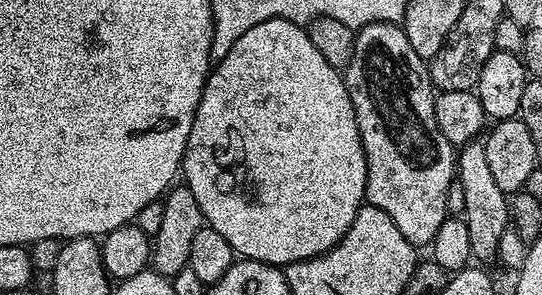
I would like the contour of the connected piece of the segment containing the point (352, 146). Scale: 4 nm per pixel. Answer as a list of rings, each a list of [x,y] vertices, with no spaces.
[[[286,18],[264,20],[264,24],[248,28],[248,32],[244,32],[244,36],[240,36],[240,40],[228,48],[228,56],[213,63],[192,120],[192,132],[188,132],[180,174],[192,196],[196,196],[205,225],[224,236],[235,255],[252,262],[266,262],[279,268],[288,267],[294,262],[307,262],[310,258],[327,254],[346,235],[348,228],[352,228],[352,220],[356,220],[356,212],[363,206],[366,197],[366,157],[356,124],[356,112],[348,96],[345,77],[338,68],[324,60],[299,23],[289,22]]]

